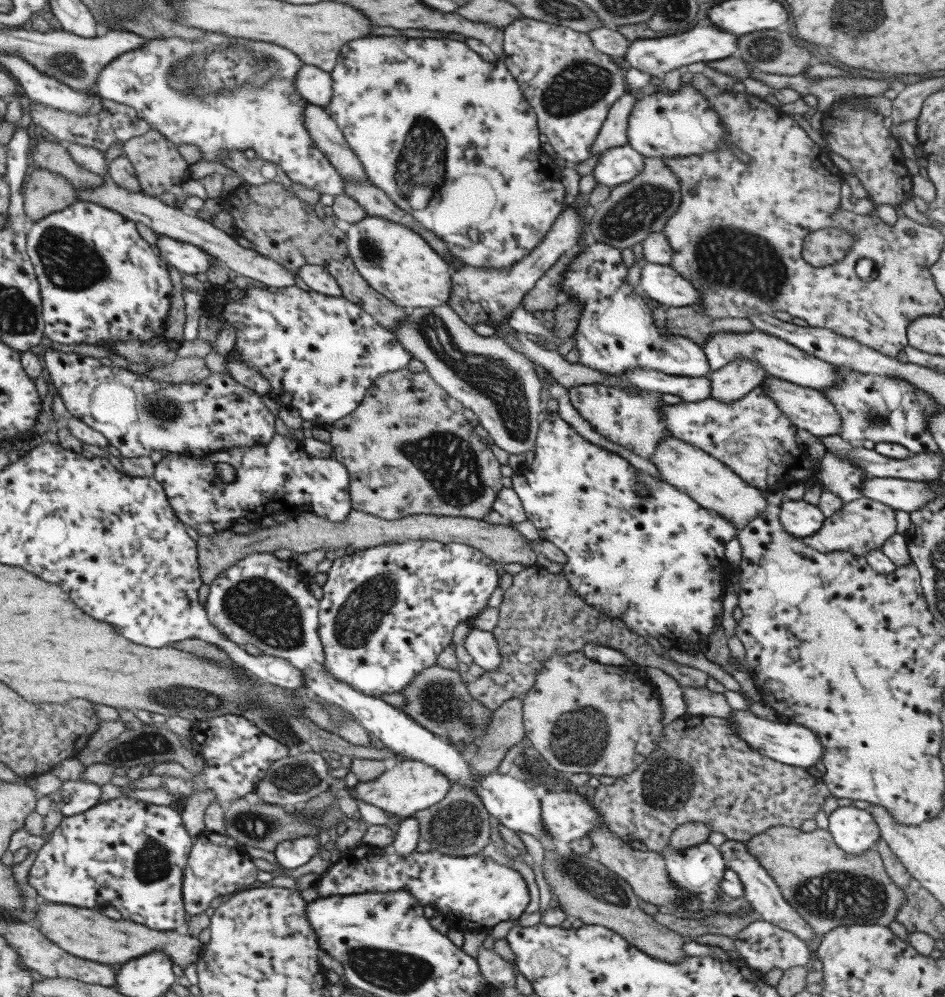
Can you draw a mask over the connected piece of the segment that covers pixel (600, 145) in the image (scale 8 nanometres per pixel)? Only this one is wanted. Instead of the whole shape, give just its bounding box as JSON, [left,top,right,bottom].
[591,92,638,155]

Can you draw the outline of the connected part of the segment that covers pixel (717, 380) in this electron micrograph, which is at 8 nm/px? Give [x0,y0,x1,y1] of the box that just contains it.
[709,360,768,402]

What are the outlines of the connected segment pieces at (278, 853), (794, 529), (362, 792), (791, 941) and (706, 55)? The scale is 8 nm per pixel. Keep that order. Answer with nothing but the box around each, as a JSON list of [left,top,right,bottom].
[[273,836,321,870],[776,499,824,538],[349,760,452,817],[733,918,814,976],[624,21,738,82]]

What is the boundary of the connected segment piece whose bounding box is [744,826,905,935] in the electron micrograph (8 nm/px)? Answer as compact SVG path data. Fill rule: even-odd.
M785 826L767 828L744 843L750 854L758 859L778 885L784 900L796 909L815 934L826 934L838 926L853 924L877 924L888 927L904 904L904 891L888 876L882 857L874 847L858 856L844 852L834 842L828 830L818 828L812 832L804 832Z

